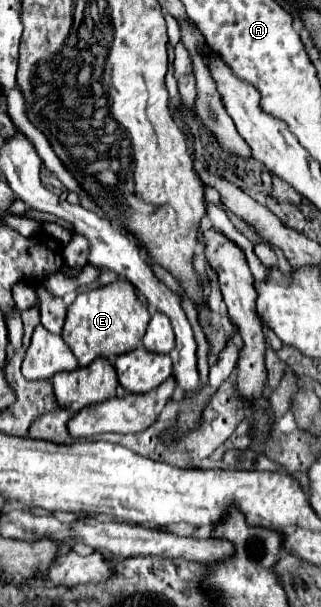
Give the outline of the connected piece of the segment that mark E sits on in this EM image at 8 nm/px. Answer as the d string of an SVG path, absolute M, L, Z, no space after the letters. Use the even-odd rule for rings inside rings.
M117 280L113 284L87 290L77 294L77 300L67 310L67 320L61 338L75 352L79 366L87 366L95 358L113 358L137 348L149 324L147 304L139 298L135 286L127 280Z

